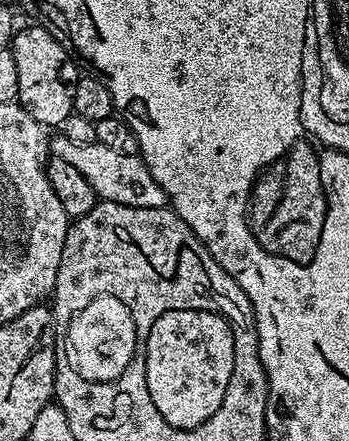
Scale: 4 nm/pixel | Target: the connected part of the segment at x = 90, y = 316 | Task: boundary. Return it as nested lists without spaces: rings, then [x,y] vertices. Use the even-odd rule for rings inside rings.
[[[110,294],[96,297],[95,300],[87,304],[86,308],[81,309],[69,322],[65,328],[67,333],[67,353],[70,359],[70,366],[74,372],[83,376],[88,382],[113,382],[134,363],[135,350],[139,348],[139,331],[134,324],[134,318],[130,310],[121,300],[116,300]]]

